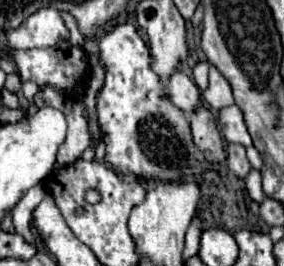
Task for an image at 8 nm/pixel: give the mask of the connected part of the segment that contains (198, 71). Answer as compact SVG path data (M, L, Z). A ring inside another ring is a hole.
M199 62L195 68L193 68L193 78L195 78L195 82L197 82L197 86L199 86L199 90L201 92L205 92L207 90L207 68L209 68L209 62Z

